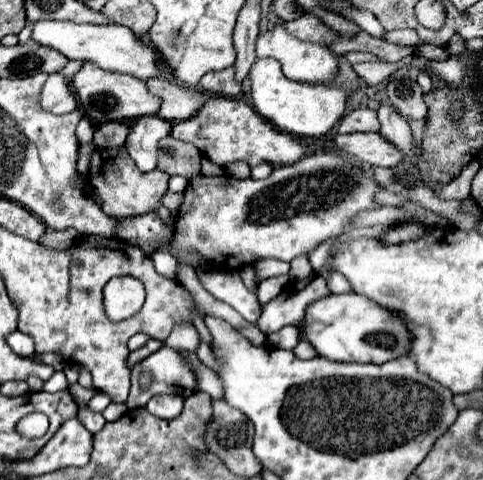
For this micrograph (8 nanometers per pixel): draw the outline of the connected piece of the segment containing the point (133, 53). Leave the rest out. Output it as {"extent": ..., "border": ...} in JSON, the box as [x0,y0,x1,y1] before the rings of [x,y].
{"extent":[32,20,160,80],"border":[[[38,20],[32,24],[32,40],[58,50],[68,60],[88,60],[98,64],[104,70],[126,72],[140,80],[160,76],[158,54],[152,46],[138,40],[128,28],[114,24],[74,24],[74,22],[56,22],[56,20]]]}

